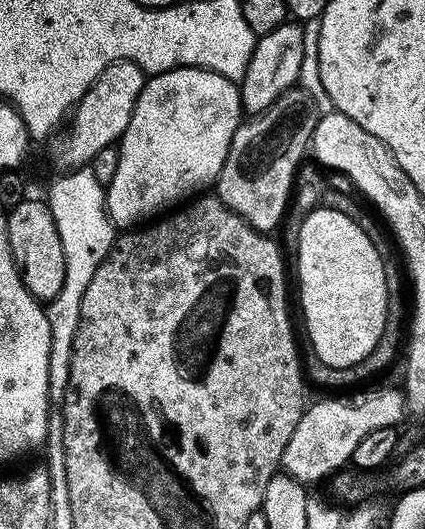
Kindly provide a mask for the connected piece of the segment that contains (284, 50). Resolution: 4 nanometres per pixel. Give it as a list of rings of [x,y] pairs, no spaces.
[[[287,21],[283,26],[272,30],[258,38],[253,47],[251,61],[248,62],[247,72],[239,81],[242,110],[248,116],[258,115],[273,104],[285,90],[294,86],[298,79],[307,51],[305,35],[300,24]]]

